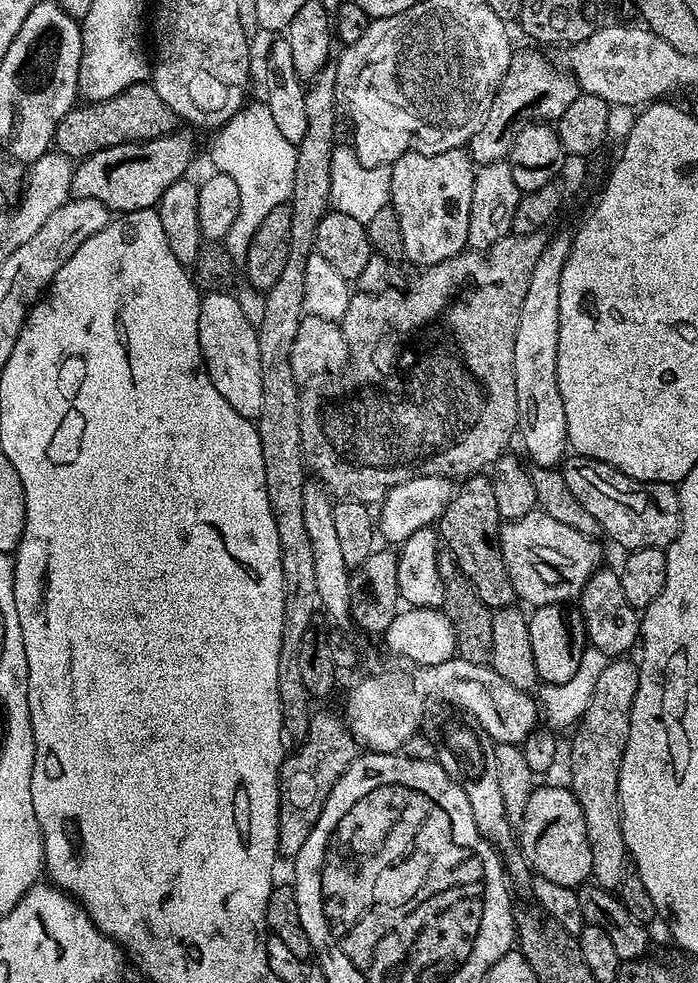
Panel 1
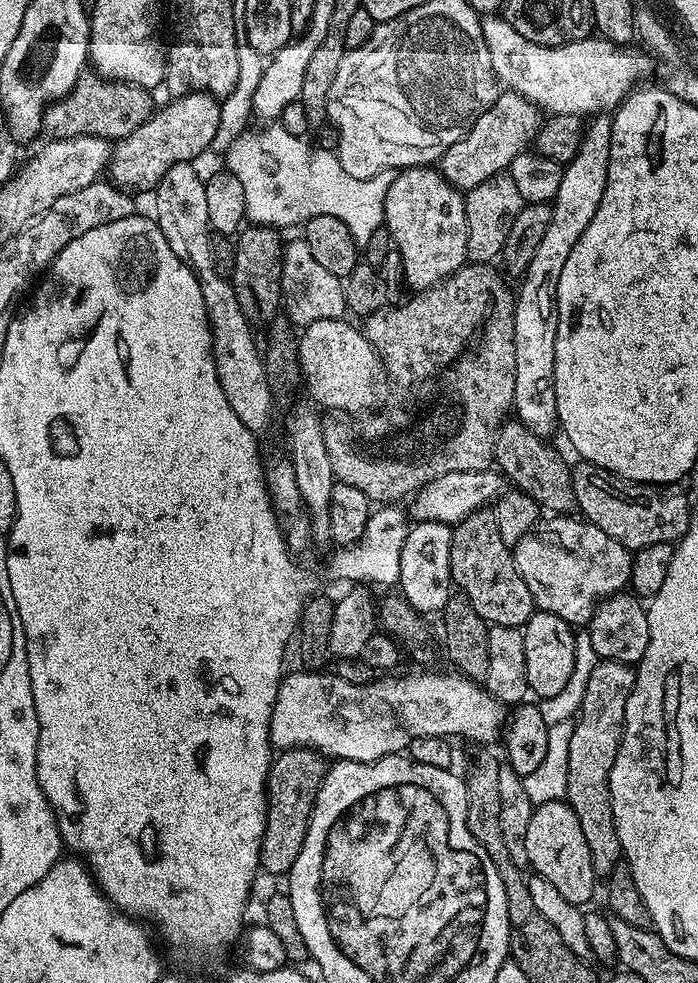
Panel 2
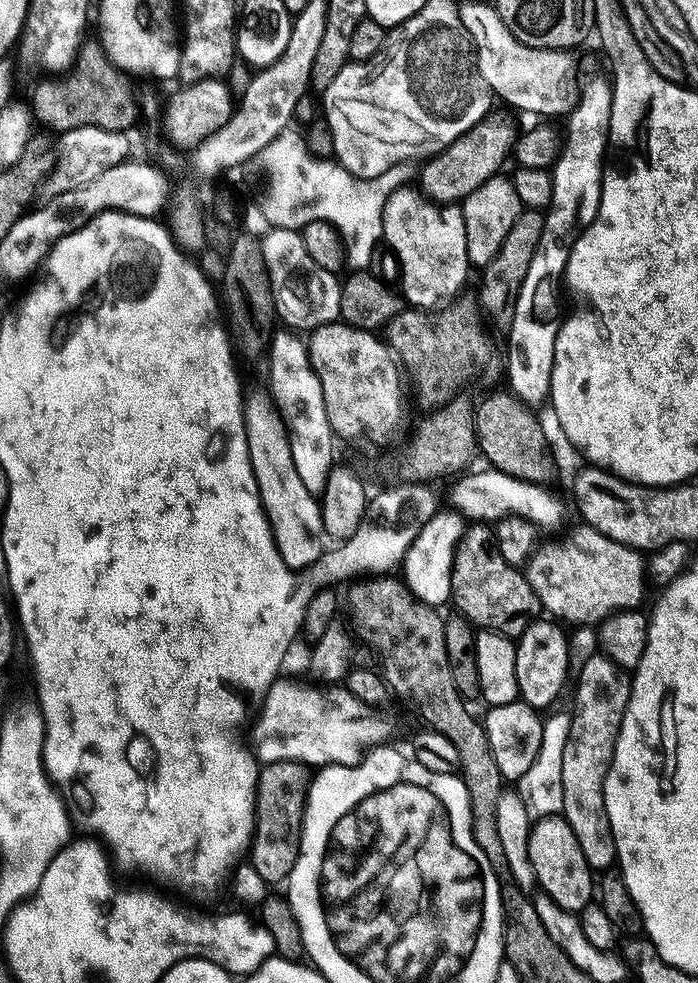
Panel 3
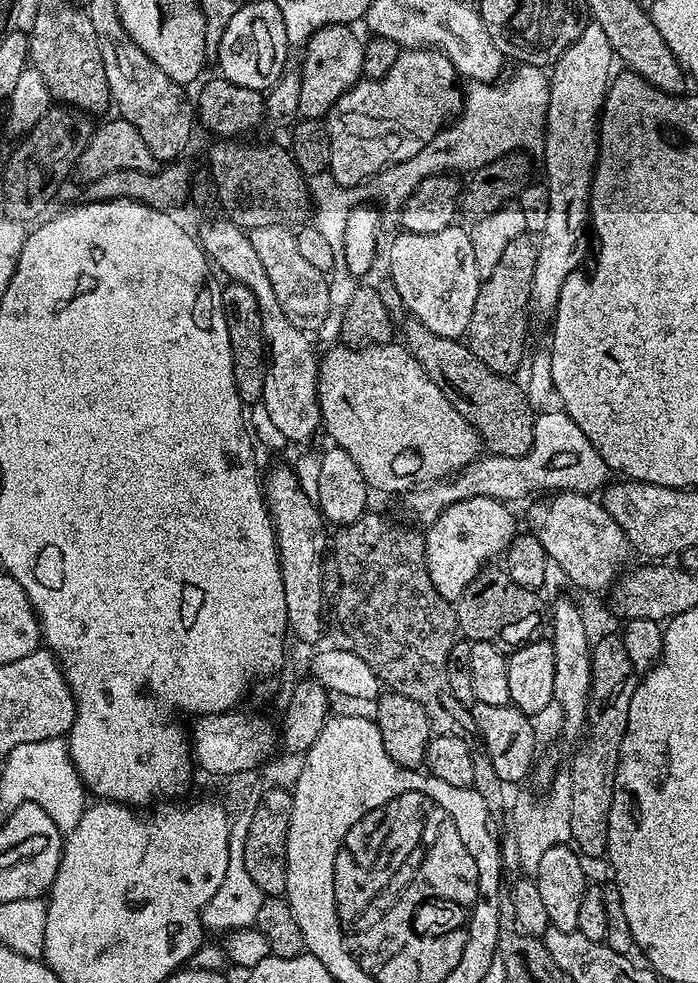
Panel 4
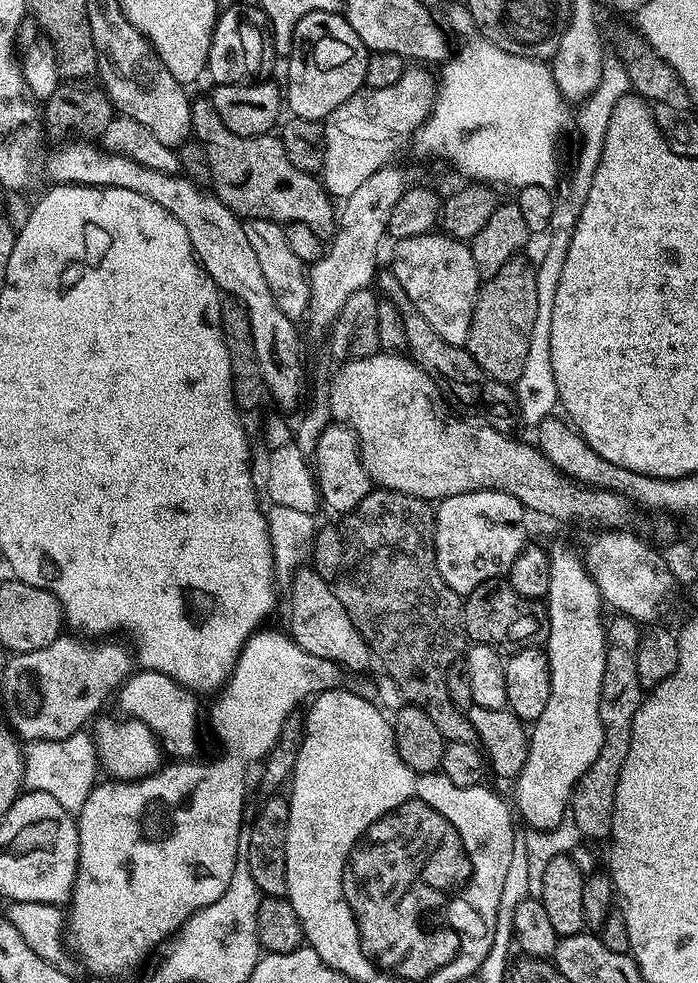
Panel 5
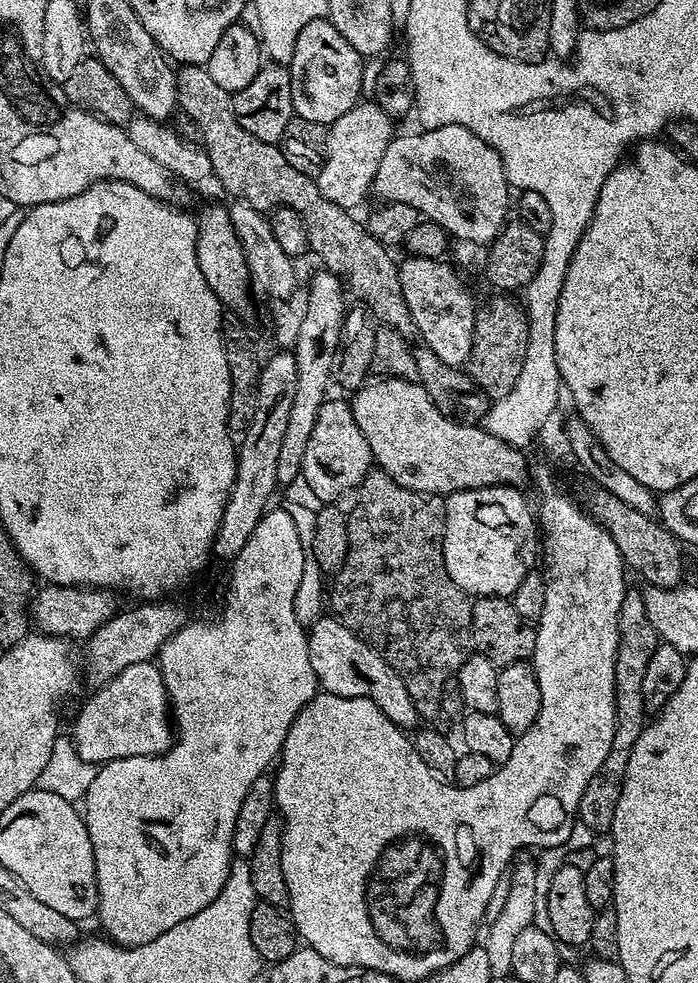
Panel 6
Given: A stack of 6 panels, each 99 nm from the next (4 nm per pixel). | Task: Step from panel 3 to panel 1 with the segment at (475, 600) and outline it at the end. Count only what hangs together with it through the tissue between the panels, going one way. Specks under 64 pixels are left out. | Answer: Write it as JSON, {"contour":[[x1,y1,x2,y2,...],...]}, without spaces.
{"contour":[[487,475,469,476,459,485,458,491,448,504,448,509,440,515,438,536,443,547,456,559,459,575,464,576,474,586,478,598,490,609,510,608,518,597,508,577,504,559,500,553,500,525,498,501,494,499,494,486]]}

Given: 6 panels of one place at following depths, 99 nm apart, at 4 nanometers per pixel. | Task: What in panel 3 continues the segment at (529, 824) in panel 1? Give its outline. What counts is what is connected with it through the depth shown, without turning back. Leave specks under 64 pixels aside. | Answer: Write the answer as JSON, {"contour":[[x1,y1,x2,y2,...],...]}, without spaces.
{"contour":[[563,815,545,817,537,821,529,834,529,858,534,866,534,874,539,891,544,892,562,910,578,914,587,904,594,900,594,870,586,862,582,854,582,846,578,846,578,838,574,838,574,830,564,821]]}

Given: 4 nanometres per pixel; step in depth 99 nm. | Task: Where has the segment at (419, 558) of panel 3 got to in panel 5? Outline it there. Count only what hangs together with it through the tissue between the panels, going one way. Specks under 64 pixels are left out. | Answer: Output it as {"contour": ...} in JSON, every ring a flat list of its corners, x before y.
{"contour":[[505,492,454,494,439,501,436,514,436,561,446,586,467,594,482,582,507,577,510,566,529,543,529,513,524,504]]}

